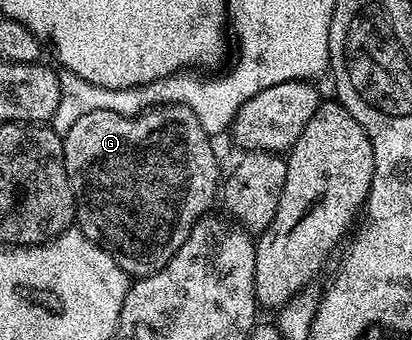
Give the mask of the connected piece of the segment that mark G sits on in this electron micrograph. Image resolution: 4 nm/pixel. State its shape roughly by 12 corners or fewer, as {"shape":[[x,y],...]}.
{"shape":[[188,107],[86,113],[66,133],[76,223],[129,277],[217,202]]}

